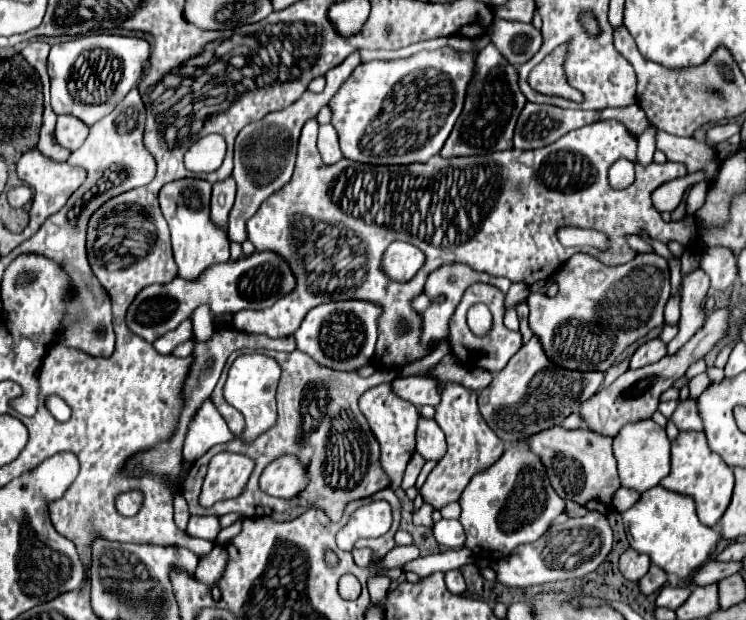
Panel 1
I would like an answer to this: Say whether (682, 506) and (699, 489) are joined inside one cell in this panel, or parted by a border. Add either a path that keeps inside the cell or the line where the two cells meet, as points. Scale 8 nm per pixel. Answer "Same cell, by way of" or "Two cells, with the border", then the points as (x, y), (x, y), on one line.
Two cells, with the border (660, 484), (662, 487), (674, 491), (675, 494), (691, 497), (695, 501), (698, 519), (706, 527), (716, 528)

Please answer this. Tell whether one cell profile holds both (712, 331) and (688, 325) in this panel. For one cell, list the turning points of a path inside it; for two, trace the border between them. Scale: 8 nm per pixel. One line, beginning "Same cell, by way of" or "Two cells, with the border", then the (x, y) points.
Two cells, with the border (667, 354), (673, 355), (674, 353), (677, 353), (704, 326), (708, 313)

